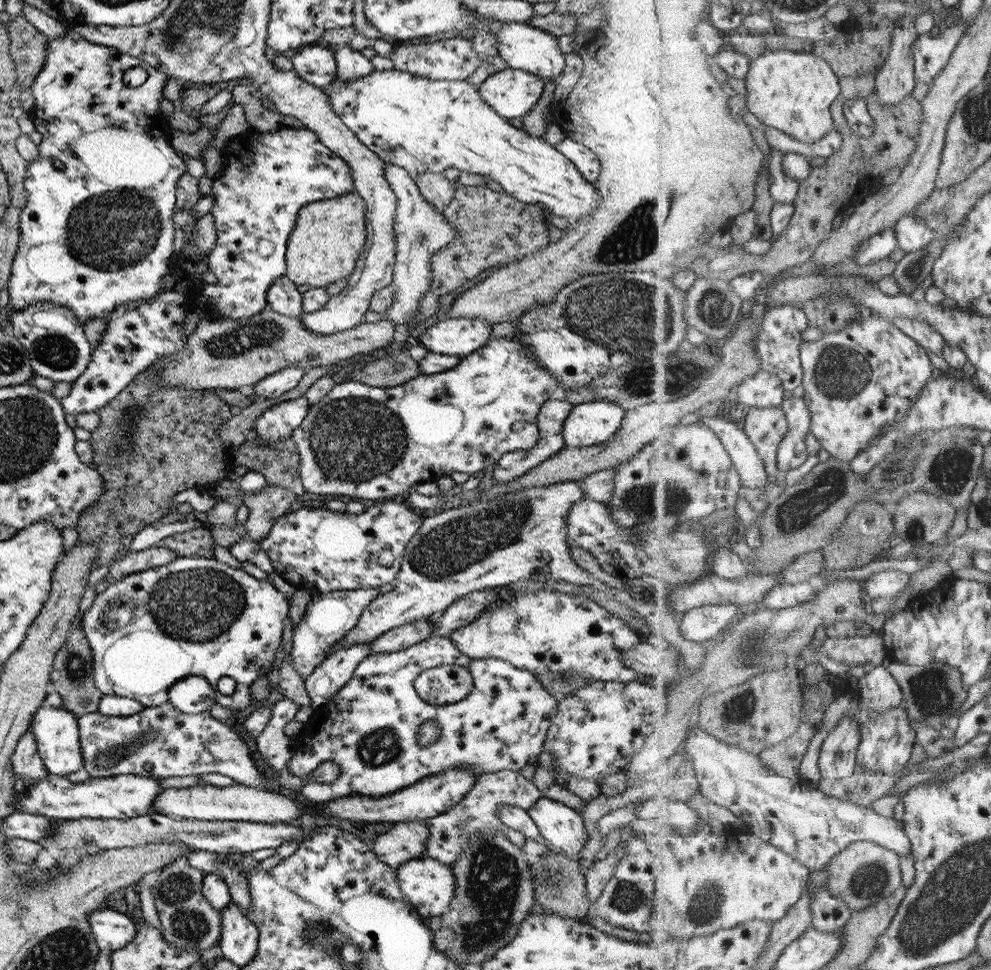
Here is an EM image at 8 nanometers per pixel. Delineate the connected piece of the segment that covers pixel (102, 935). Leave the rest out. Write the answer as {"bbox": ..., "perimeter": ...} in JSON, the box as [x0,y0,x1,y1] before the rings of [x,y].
{"bbox":[89,910,135,951],"perimeter":[[[95,910],[89,914],[89,929],[99,951],[119,950],[135,938],[135,924],[115,910]]]}

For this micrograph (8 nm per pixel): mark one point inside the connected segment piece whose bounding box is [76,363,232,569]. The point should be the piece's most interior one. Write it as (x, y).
(152, 442)

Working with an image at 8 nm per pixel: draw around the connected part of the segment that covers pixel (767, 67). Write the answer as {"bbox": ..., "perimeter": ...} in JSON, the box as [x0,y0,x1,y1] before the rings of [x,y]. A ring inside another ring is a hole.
{"bbox":[746,50,842,143],"perimeter":[[[765,50],[752,59],[746,80],[747,108],[765,126],[778,128],[801,143],[813,143],[835,130],[832,107],[842,94],[831,64],[809,52]]]}

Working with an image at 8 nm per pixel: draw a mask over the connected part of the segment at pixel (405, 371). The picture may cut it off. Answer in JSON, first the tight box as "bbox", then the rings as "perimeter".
{"bbox":[347,350,419,388],"perimeter":[[[401,350],[396,356],[373,359],[361,368],[349,370],[347,380],[375,388],[391,388],[419,374],[418,361],[413,360],[404,350]]]}

